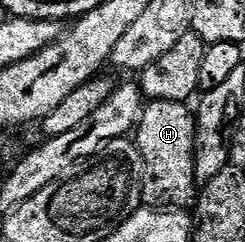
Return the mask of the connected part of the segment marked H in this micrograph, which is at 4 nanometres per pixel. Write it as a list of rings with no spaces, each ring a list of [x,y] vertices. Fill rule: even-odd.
[[[160,100],[143,109],[136,127],[142,157],[142,201],[150,208],[190,208],[196,202],[196,114],[187,103]],[[190,109],[190,110],[189,110]]]

